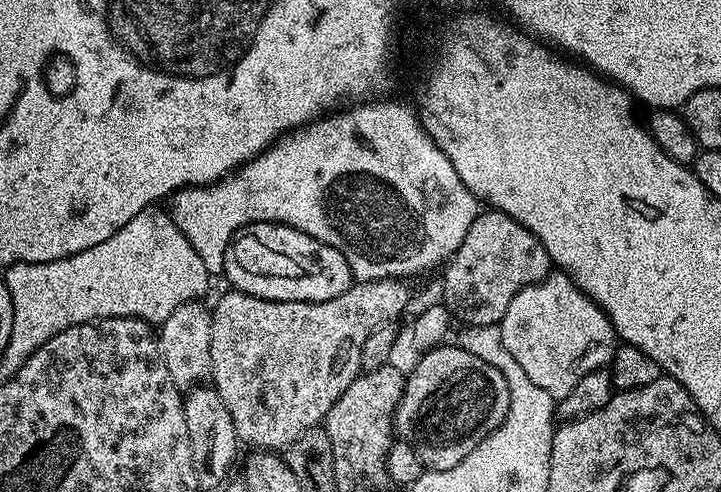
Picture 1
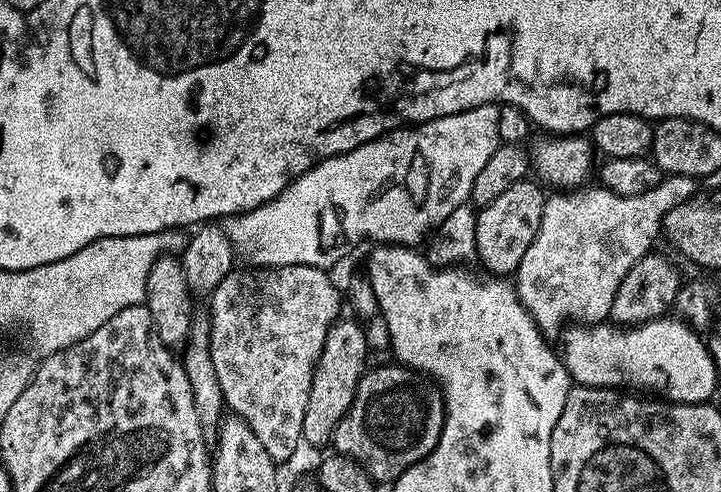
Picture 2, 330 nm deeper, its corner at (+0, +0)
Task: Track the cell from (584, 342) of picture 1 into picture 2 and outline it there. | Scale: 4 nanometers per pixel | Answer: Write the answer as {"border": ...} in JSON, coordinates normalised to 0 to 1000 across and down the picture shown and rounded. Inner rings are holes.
{"border":[[[922,356],[907,386],[883,398],[859,398],[836,378],[777,386],[755,411],[746,476],[716,543],[716,596],[756,679],[775,677],[789,654],[824,659],[845,648],[852,598],[874,541],[906,510],[924,435],[967,396],[967,360]]]}

